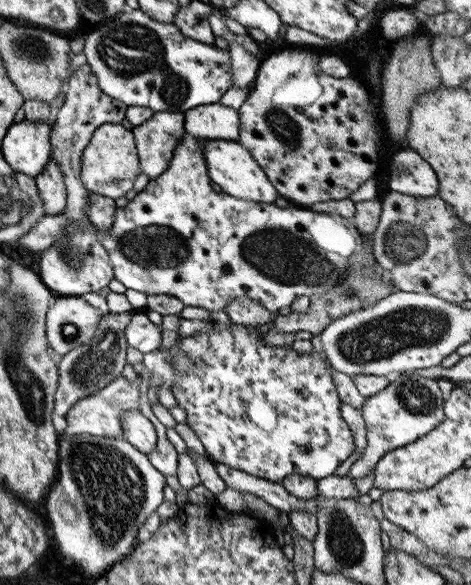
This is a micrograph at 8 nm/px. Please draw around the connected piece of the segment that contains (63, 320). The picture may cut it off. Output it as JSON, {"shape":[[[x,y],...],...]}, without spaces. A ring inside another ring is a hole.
{"shape":[[[56,296],[47,312],[47,343],[56,354],[65,355],[95,335],[102,317],[81,297]]]}

